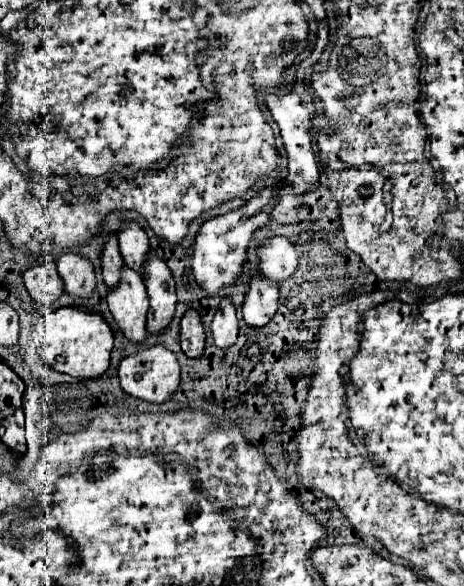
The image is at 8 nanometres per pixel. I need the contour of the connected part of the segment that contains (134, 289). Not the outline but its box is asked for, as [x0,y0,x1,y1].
[107,264,149,342]

